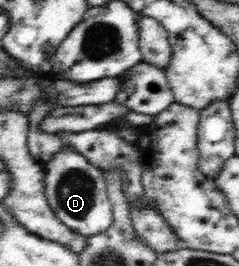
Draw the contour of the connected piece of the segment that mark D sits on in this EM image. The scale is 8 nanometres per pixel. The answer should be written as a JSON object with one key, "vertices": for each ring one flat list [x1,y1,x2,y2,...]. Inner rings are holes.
{"vertices":[[69,144,59,151,44,166,47,202,55,216,73,232,90,237,107,230,113,222,112,202,108,199,107,185,101,172,81,152]]}

